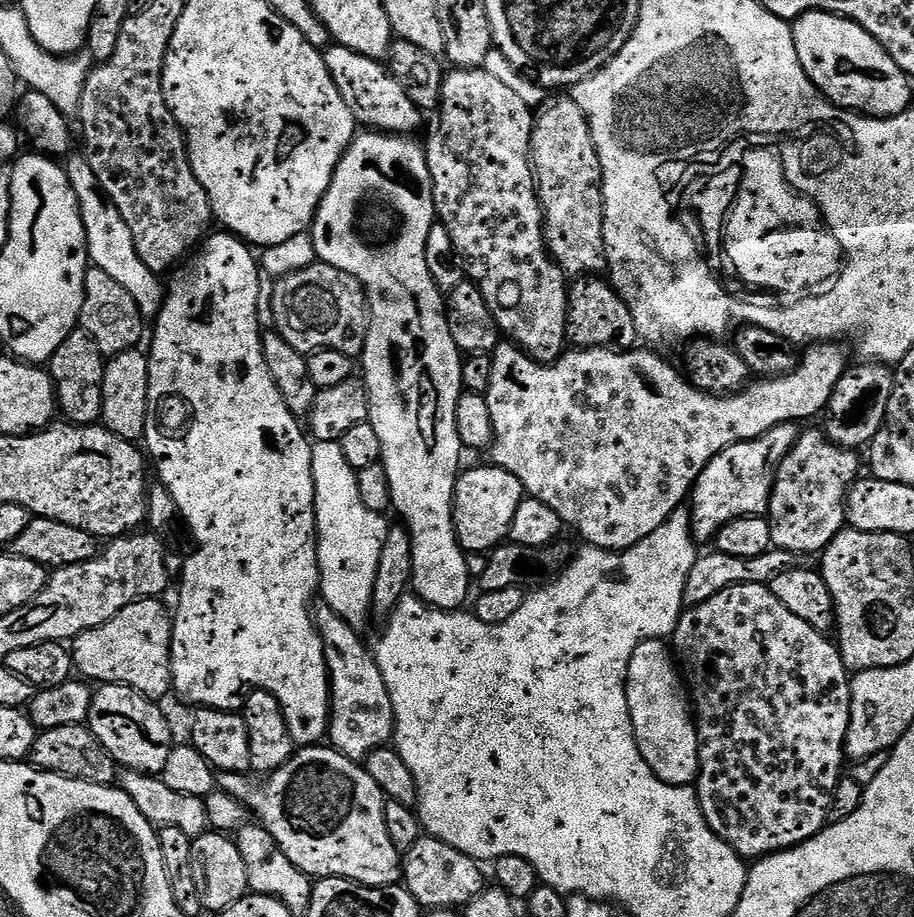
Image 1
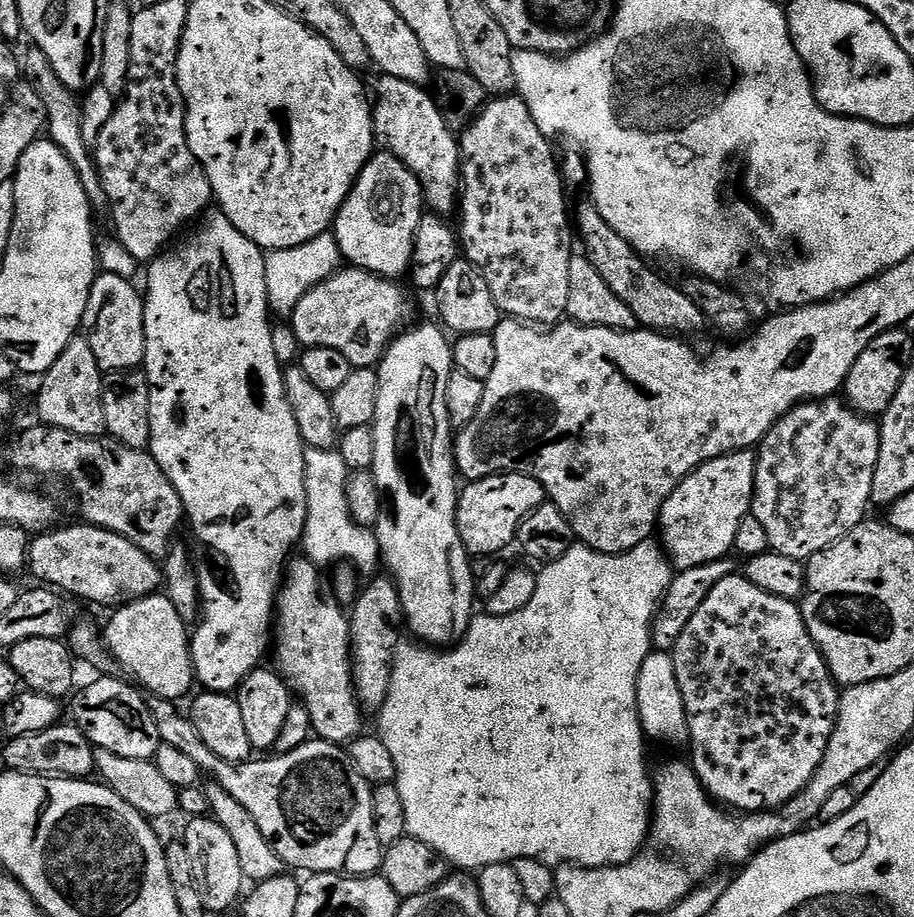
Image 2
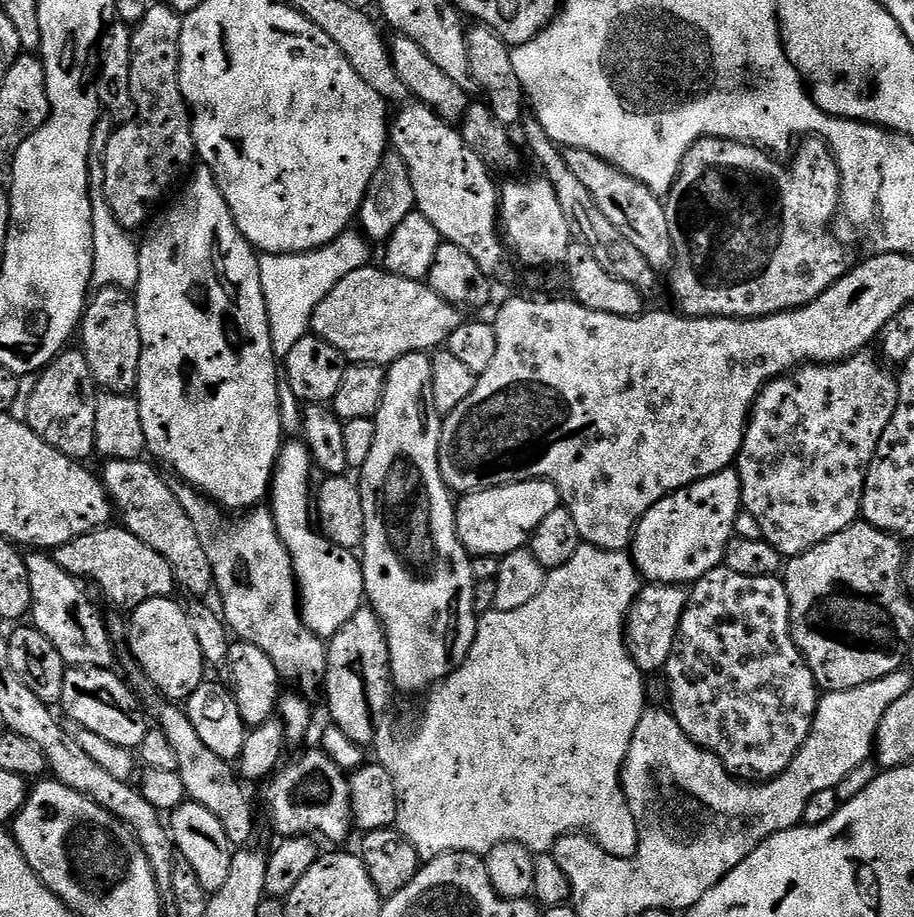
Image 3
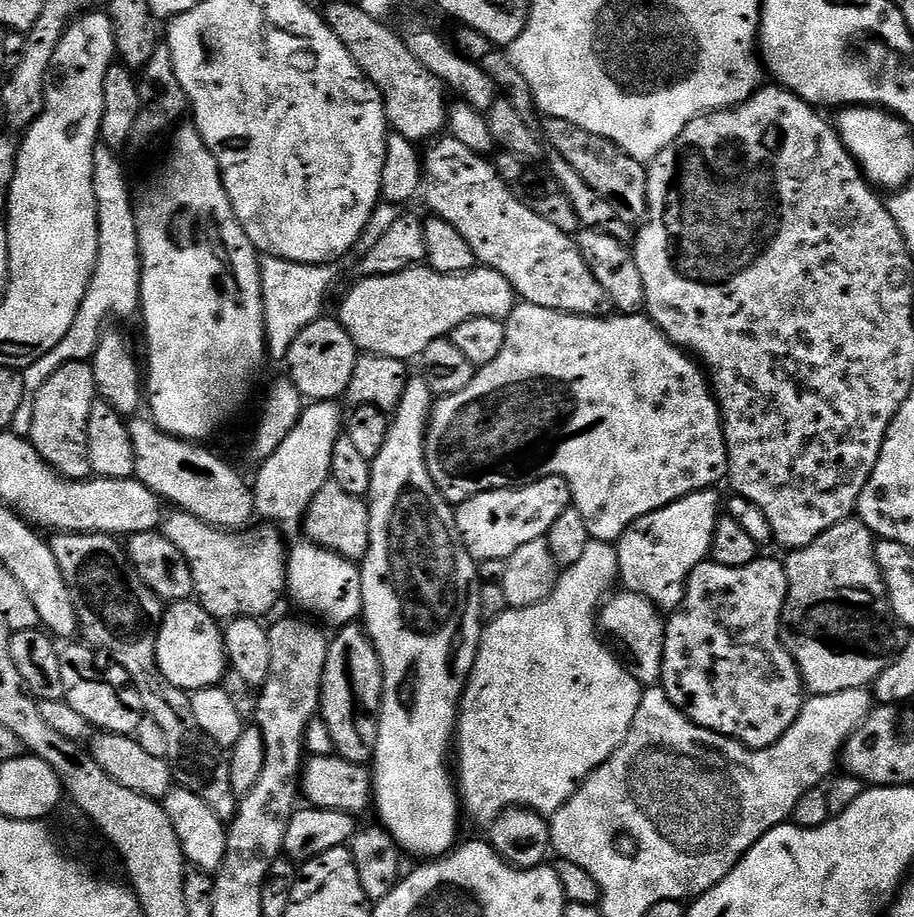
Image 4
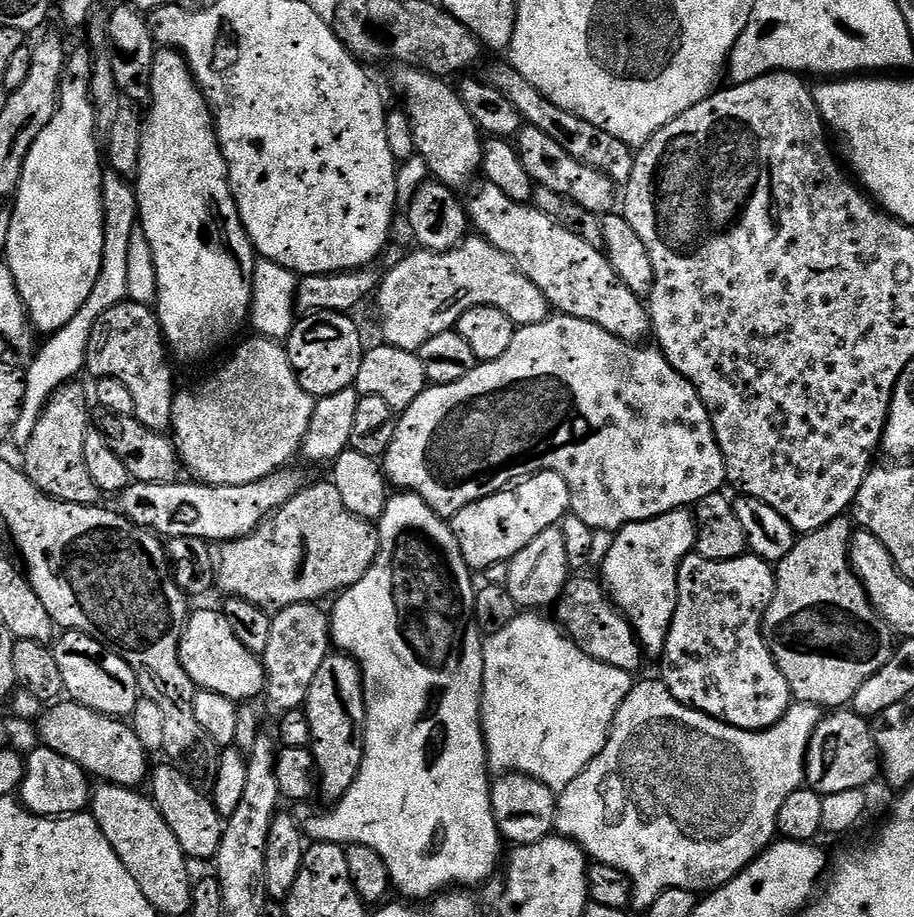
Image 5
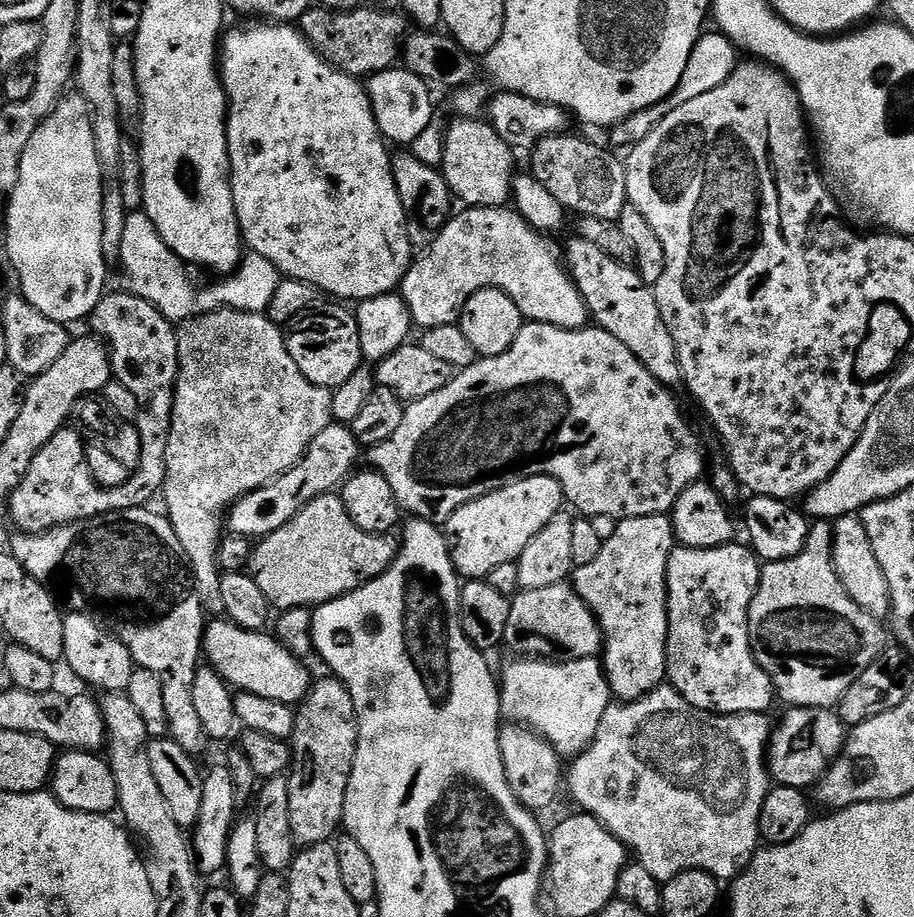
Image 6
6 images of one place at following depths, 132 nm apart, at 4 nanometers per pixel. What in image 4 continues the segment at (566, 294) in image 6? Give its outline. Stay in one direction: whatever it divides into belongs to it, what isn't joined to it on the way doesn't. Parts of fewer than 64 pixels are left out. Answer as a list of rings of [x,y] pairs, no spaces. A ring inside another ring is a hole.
[[[417,266],[402,270],[398,274],[390,274],[389,276],[365,276],[357,279],[357,281],[357,284],[345,294],[344,301],[340,304],[338,319],[341,326],[346,330],[346,334],[350,334],[350,338],[356,343],[356,347],[361,353],[369,356],[389,356],[390,358],[398,358],[405,362],[415,361],[426,350],[426,346],[430,346],[430,342],[451,337],[452,331],[462,322],[466,322],[470,318],[494,318],[495,320],[507,321],[509,314],[511,314],[513,308],[518,303],[518,297],[515,290],[510,286],[510,282],[506,282],[506,278],[502,278],[502,274],[498,274],[494,270],[483,266],[477,266],[471,268],[468,272],[459,272],[458,274],[450,274],[449,276],[441,272],[435,272],[427,266]]]

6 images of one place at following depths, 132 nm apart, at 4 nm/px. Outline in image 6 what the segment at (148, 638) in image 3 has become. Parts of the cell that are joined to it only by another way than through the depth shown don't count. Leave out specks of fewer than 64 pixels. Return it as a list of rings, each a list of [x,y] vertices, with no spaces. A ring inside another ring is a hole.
[[[216,618],[204,630],[202,652],[207,663],[236,692],[258,694],[258,698],[270,698],[293,706],[299,705],[312,689],[314,676],[308,673],[305,661],[285,648],[275,635],[267,631],[242,630],[227,618]]]

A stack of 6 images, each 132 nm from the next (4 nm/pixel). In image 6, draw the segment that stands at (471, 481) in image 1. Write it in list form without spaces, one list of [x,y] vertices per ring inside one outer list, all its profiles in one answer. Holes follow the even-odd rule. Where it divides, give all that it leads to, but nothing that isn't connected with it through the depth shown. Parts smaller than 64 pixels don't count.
[[[531,476],[462,506],[442,528],[457,572],[468,580],[483,580],[498,570],[498,566],[519,560],[522,550],[530,546],[530,538],[534,538],[554,514],[561,512],[565,504],[564,491],[557,480]]]

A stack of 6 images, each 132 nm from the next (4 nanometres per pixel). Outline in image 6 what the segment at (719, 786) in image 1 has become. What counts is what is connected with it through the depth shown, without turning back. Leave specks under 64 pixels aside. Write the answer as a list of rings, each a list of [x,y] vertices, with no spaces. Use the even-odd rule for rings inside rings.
[[[733,542],[714,550],[675,547],[668,559],[668,641],[666,680],[676,692],[703,712],[717,716],[737,716],[747,712],[767,713],[774,704],[774,689],[766,670],[756,664],[750,646],[748,615],[750,602],[760,585],[761,561],[751,547]]]

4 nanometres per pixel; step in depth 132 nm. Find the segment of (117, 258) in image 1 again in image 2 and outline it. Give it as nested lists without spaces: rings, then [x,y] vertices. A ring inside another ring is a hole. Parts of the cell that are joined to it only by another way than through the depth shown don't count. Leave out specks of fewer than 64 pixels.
[[[35,46],[29,47],[28,53],[22,56],[22,76],[34,90],[38,90],[38,98],[42,98],[42,106],[46,106],[48,126],[47,139],[64,151],[66,158],[70,158],[70,166],[78,174],[82,182],[82,190],[86,190],[86,198],[92,203],[93,209],[102,210],[108,208],[106,190],[102,186],[102,178],[96,169],[93,149],[82,138],[82,126],[84,125],[84,110],[77,93],[70,91],[54,74],[54,66],[50,66],[50,58],[42,54],[42,50]]]

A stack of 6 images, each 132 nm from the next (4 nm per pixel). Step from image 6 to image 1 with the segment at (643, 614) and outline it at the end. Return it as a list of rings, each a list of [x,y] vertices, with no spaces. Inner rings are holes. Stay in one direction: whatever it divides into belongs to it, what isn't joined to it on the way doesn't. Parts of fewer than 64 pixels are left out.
[[[796,424],[774,426],[774,430],[750,442],[722,450],[722,454],[708,463],[690,493],[692,536],[697,542],[715,541],[726,522],[734,522],[743,516],[767,517],[776,471],[800,433],[801,429]]]

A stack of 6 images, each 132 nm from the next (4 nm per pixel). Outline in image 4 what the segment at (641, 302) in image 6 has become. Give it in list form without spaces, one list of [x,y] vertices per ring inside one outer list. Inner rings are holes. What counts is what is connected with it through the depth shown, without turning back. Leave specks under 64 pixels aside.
[[[450,134],[433,139],[427,148],[422,156],[422,200],[424,196],[432,211],[429,213],[435,219],[450,222],[450,226],[466,238],[483,267],[502,274],[525,304],[546,306],[546,310],[575,316],[609,315],[606,290],[602,290],[590,266],[586,266],[579,243],[569,233],[558,230],[558,226],[527,208],[496,173],[491,159],[462,146],[462,142]]]

